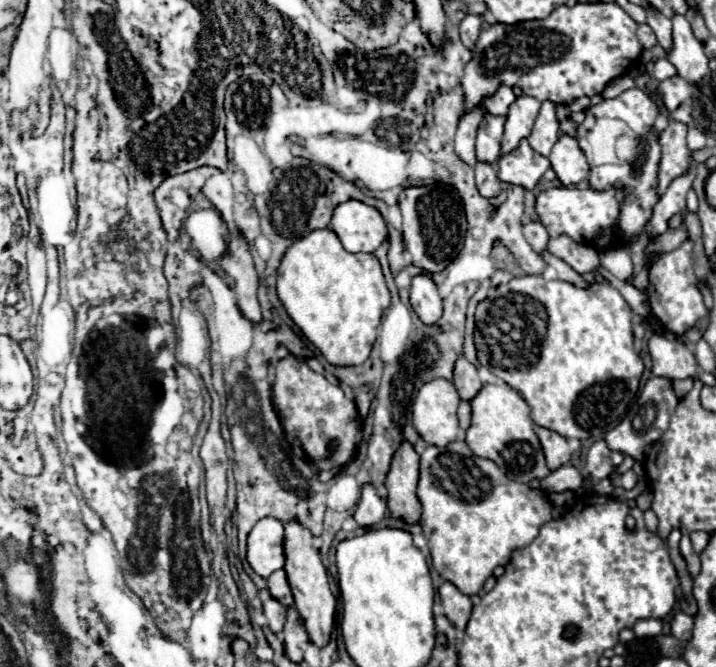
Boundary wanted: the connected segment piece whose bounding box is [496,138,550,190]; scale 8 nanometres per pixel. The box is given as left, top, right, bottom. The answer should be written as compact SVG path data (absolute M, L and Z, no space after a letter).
M520 140L518 148L500 156L498 160L498 178L508 184L524 186L526 190L532 190L542 174L550 168L550 160L538 152L534 152L528 144L528 140Z

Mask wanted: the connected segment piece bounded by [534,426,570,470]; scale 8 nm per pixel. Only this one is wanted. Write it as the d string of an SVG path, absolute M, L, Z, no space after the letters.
M536 426L534 430L540 438L540 444L542 444L542 450L544 450L544 456L546 456L546 464L548 464L550 470L556 470L556 468L570 462L568 442L560 434L546 430L546 428L540 428L540 426Z

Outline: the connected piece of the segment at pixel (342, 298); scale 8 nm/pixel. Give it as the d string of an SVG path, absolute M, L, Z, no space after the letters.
M330 228L314 230L286 250L276 292L292 322L334 366L358 366L370 356L382 312L390 304L376 256L346 252Z

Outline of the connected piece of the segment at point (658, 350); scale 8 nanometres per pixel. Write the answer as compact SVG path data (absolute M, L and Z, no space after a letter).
M652 334L648 340L648 352L652 358L652 372L656 376L680 380L696 376L698 372L694 354L680 340L668 340L660 334Z

